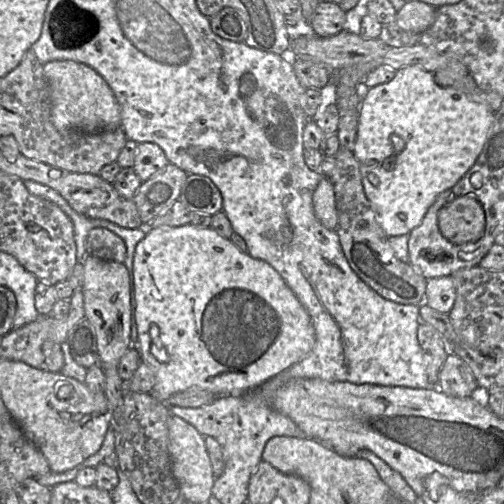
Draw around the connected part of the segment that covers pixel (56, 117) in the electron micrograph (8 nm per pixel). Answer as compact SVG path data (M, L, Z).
M71 60L50 61L43 65L51 105L51 121L58 130L89 134L121 127L120 106L103 77L93 68Z

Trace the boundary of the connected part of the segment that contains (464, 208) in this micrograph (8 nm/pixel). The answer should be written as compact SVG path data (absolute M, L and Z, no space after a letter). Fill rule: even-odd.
M455 198L438 213L438 225L445 239L455 245L477 242L485 230L485 212L475 198Z

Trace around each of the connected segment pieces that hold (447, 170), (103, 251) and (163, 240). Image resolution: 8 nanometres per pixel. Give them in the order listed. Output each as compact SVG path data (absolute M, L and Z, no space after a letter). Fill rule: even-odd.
M419 65L400 67L396 70L394 78L387 83L378 84L373 87L367 87L361 83L359 88L362 90L362 100L359 107L358 131L353 153L359 163L361 180L366 197L375 213L377 223L388 237L410 234L414 228L420 225L426 212L433 204L437 196L440 193L452 188L473 166L482 151L489 131L493 125L494 112L488 105L470 100L462 89L453 86L439 85L435 80L434 73ZM394 134L404 140L405 144L401 152L397 152L397 149L393 148L392 135Z
M93 228L86 239L88 255L103 260L124 263L126 244L122 238L106 228Z
M188 224L180 227L148 228L145 237L135 248L133 274L137 325L137 341L134 346L139 352L141 362L145 363L155 376L151 395L159 402L166 403L171 395L190 388L206 390L216 396L244 394L259 388L266 381L300 361L314 347L315 331L312 320L279 273L267 262L240 252L229 239L220 236L211 227L200 228Z

